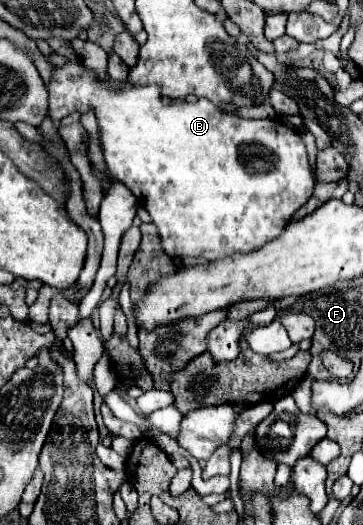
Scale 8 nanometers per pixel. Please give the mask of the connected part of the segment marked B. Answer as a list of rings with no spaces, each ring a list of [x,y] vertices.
[[[82,64],[56,68],[50,82],[52,120],[70,112],[94,110],[100,126],[104,162],[112,176],[124,182],[158,226],[162,248],[172,258],[192,256],[218,260],[236,252],[248,254],[280,236],[292,214],[312,196],[314,180],[310,176],[306,146],[302,134],[280,120],[244,120],[222,112],[206,98],[194,104],[162,104],[158,86],[138,86],[128,92],[112,92],[96,80]]]

